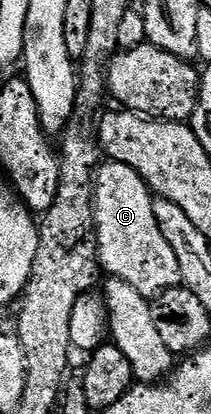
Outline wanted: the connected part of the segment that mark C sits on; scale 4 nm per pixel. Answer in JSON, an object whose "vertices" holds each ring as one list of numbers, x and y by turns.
{"vertices":[[105,161,96,172,96,249,105,275,126,280,143,298,152,300,164,290,181,285,178,256,166,244,158,220,154,220,153,193,147,182,121,162]]}

